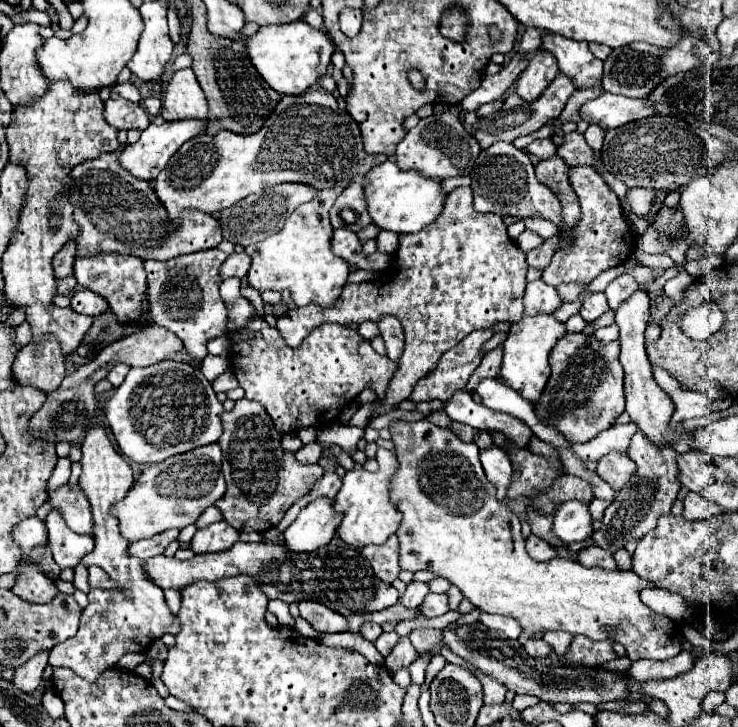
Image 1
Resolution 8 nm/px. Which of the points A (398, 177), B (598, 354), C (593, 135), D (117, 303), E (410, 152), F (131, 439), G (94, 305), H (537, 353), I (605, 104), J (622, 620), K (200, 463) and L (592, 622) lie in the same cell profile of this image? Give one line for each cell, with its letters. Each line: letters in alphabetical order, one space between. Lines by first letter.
A
B
C
D
E
F
G
H
I
J L
K

